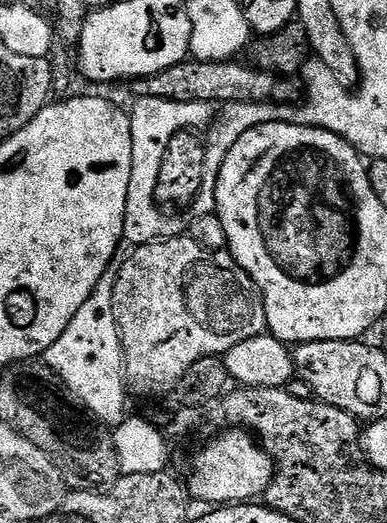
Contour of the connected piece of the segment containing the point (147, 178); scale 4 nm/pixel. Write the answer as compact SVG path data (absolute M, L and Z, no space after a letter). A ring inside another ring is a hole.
M140 97L130 107L132 120L132 168L130 169L130 189L126 197L126 221L124 222L125 244L135 249L157 239L168 239L179 235L182 226L175 219L175 214L165 213L161 204L156 201L156 186L160 176L160 166L166 149L181 126L179 115L181 104L174 101L162 101L158 97ZM180 123L180 124L179 124ZM161 211L161 212L160 212ZM168 214L168 215L163 215Z

